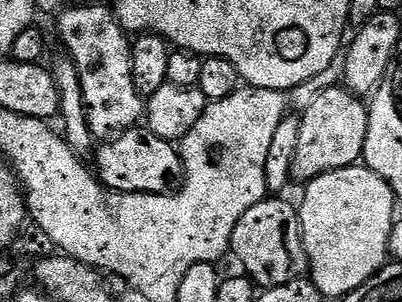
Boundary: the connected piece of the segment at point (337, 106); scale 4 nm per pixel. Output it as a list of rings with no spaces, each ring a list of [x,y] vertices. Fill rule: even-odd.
[[[346,87],[325,90],[301,113],[301,136],[297,138],[297,155],[293,155],[291,176],[308,183],[315,177],[354,166],[362,158],[367,134],[368,106]]]

